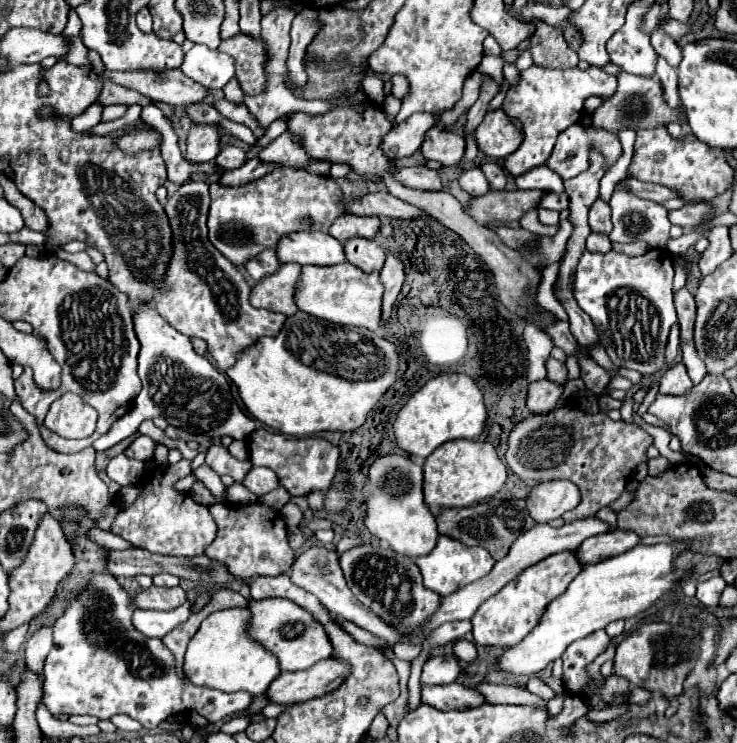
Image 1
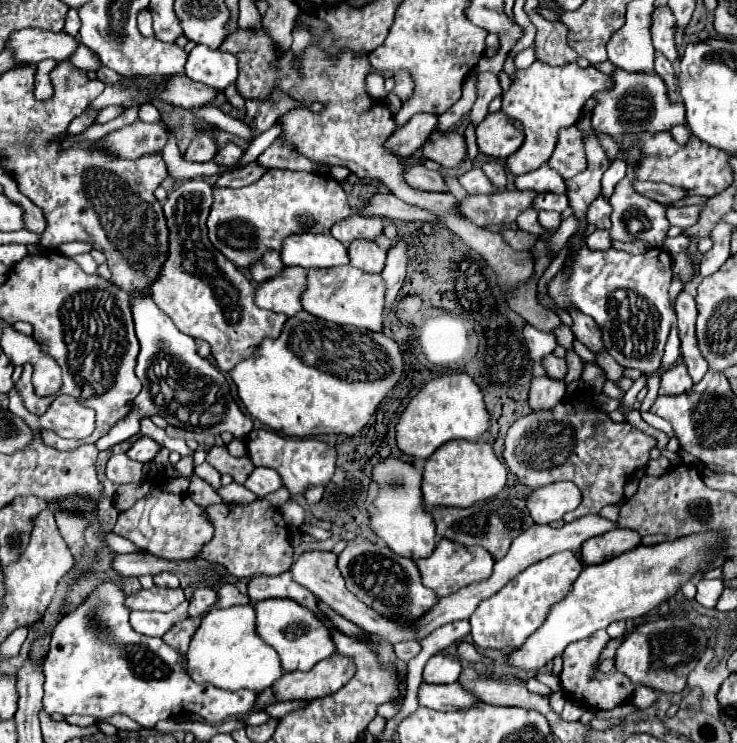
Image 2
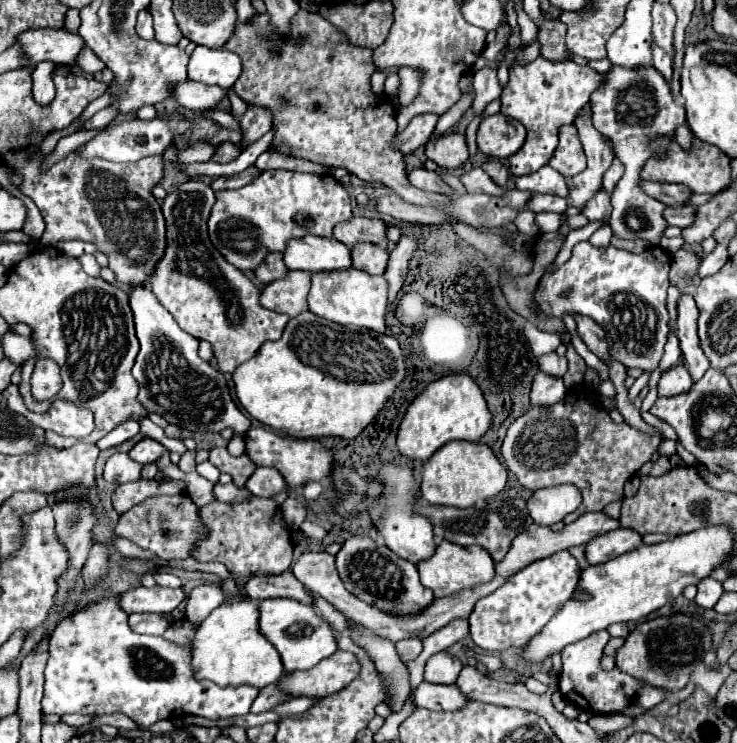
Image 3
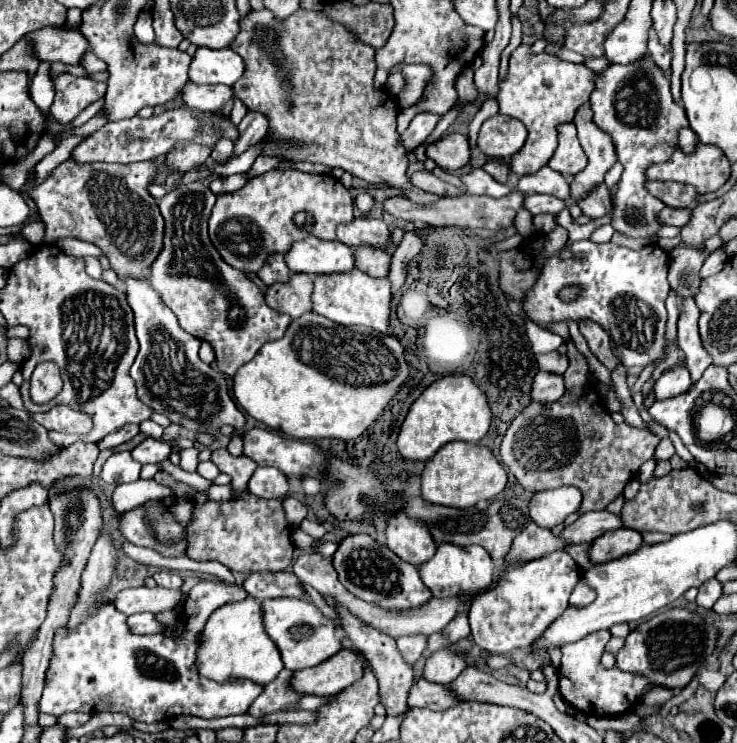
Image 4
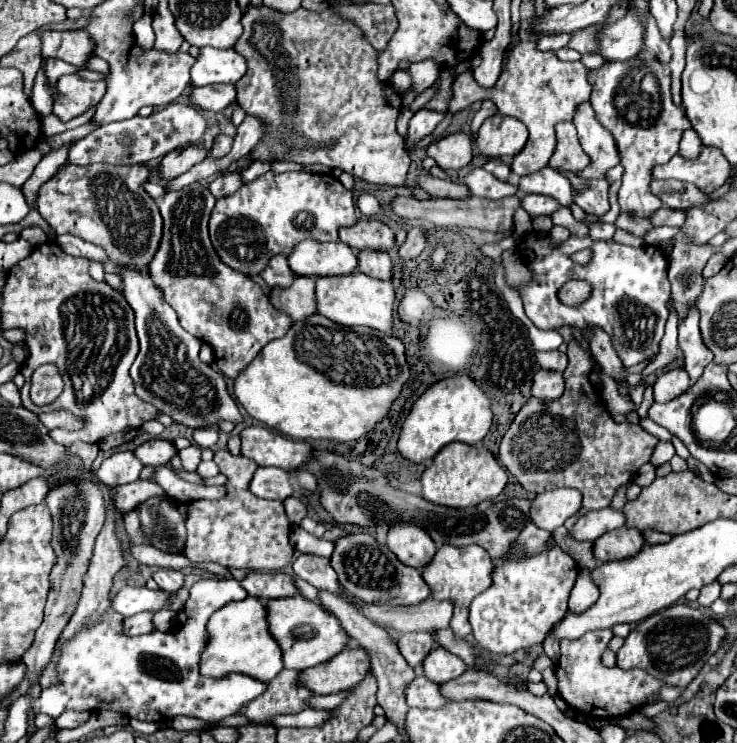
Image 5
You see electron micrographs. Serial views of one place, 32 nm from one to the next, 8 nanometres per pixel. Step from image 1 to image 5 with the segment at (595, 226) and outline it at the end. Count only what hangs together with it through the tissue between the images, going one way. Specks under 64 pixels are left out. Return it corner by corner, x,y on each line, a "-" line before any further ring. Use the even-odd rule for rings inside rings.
594,180
592,184
588,184
588,188
580,188
580,192
574,200
588,214
604,216
610,210
608,188
610,188
610,184
606,180

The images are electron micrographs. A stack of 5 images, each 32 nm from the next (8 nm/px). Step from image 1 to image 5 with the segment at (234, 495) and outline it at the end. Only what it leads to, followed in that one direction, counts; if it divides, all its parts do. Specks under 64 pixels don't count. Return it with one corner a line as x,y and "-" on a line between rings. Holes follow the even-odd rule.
159,466
155,474
155,481
164,489
166,494
178,502
192,502
192,500
218,500
226,494
224,486
200,486
178,478
173,470
166,466

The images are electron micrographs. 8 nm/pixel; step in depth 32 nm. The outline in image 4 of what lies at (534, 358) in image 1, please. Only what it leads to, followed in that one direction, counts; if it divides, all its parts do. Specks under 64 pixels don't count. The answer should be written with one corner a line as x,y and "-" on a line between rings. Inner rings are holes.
525,320
525,330
528,334
528,340
532,344
532,350
536,354
542,354
542,352
552,352
552,350
558,350
558,346
564,342
558,334
550,332
550,330
544,330
544,328
538,328
531,320

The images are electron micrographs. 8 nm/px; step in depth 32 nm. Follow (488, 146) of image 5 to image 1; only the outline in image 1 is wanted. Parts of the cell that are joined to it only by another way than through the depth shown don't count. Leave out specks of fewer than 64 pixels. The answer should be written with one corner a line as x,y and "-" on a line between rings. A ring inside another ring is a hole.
502,108
488,112
482,124
476,128
476,140
480,152
490,158
502,160
518,150
524,140
522,124
516,118
510,118

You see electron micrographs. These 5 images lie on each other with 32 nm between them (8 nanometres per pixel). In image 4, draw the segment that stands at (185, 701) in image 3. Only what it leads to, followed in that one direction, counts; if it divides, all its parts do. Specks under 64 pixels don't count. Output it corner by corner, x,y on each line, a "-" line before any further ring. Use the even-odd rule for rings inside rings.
204,580
198,582
182,608
186,632
178,638
164,634
136,636
126,626
126,616
114,604
106,604
94,616
82,620
74,630
62,628
54,638
54,656
48,666
48,684
40,698
40,712
62,716
64,712
122,712
138,722
162,722
174,716
188,714
198,718
222,718
244,714
248,706
264,690
252,680
228,680
224,684
202,678
196,668
196,652
200,648
200,634
210,614
248,594
238,584

